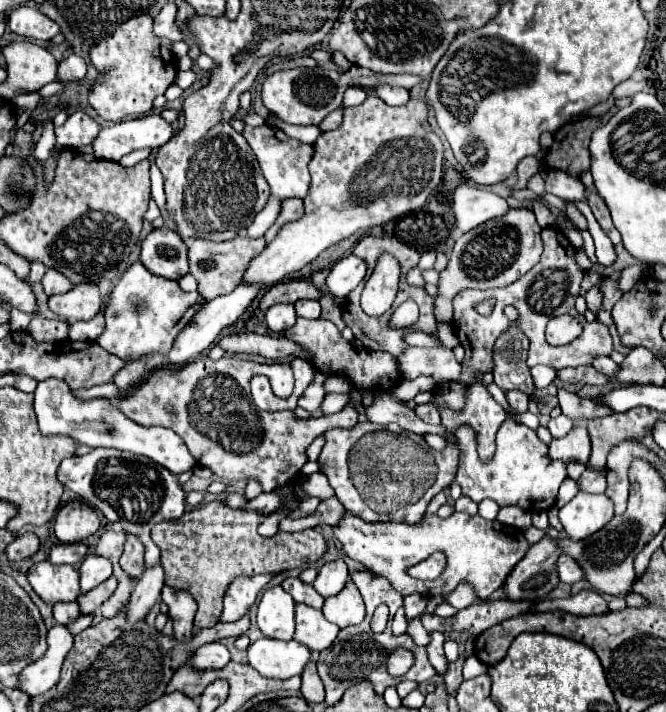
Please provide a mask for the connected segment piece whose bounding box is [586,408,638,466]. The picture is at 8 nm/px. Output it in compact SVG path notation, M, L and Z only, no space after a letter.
M638 408L624 412L624 414L610 414L602 418L592 418L586 422L590 442L592 442L592 454L588 460L588 466L604 466L606 456L614 444L622 440L638 440Z

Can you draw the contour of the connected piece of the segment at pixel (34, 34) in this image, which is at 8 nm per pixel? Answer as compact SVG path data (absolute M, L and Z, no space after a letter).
M18 6L8 14L8 28L22 38L50 40L60 32L58 24L54 24L48 16L30 6Z

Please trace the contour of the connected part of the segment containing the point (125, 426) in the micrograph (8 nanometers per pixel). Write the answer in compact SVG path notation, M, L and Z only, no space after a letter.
M54 378L40 382L34 392L34 398L36 398L34 408L36 408L38 424L42 434L46 436L64 434L64 436L72 436L78 444L86 444L90 448L104 446L104 448L142 454L154 460L156 464L162 464L176 476L196 466L196 460L190 456L186 444L182 444L178 434L170 432L168 428L142 428L132 420L126 420L126 416L122 416L122 412L114 408L114 400L110 402L108 398L94 398L94 400L80 402L70 394L70 388L64 380L54 380Z

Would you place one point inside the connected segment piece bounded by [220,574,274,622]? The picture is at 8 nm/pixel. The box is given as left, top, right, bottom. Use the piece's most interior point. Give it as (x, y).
(240, 596)

